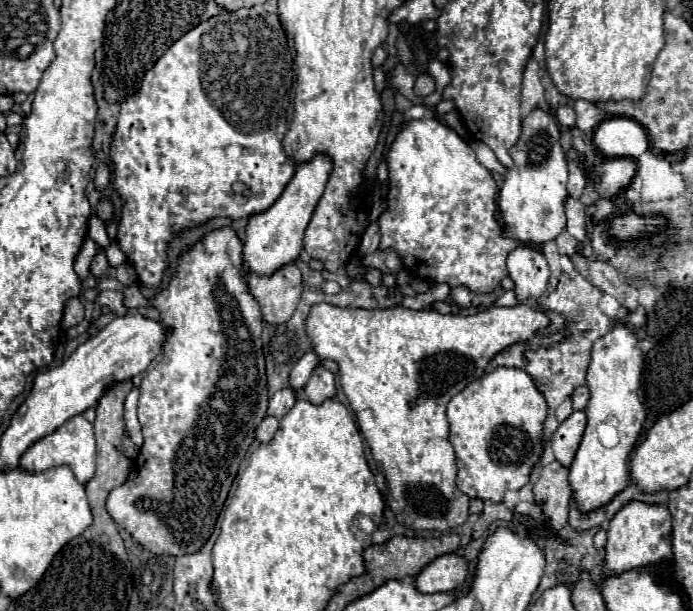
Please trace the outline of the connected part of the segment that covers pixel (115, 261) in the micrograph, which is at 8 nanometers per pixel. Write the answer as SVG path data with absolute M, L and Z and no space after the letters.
M115 239L109 243L109 261L111 261L111 265L113 265L113 267L117 267L119 263L125 263L125 261L127 261L125 253L119 249L119 245L117 245L117 241L115 241Z

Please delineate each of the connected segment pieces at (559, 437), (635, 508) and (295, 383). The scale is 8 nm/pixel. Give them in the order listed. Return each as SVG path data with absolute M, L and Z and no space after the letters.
M573 411L561 425L559 429L555 431L553 439L551 439L551 449L555 453L555 459L569 467L575 453L577 453L577 447L581 443L581 437L583 437L583 431L585 431L585 425L587 425L587 415L585 411Z
M643 501L625 503L609 521L605 545L607 573L623 573L643 565L665 565L673 557L671 537L671 513L667 505L649 505Z
M309 351L303 359L299 359L299 363L293 367L291 375L289 375L289 387L293 387L295 391L301 391L305 387L305 383L309 381L313 369L319 365L319 359L313 351Z

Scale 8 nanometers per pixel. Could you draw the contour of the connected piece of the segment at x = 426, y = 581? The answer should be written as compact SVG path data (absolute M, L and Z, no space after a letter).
M447 553L421 569L421 573L413 577L413 583L421 593L447 593L461 587L467 581L467 575L467 561L455 553Z

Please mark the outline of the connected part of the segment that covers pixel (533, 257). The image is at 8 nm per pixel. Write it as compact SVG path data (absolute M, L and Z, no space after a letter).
M519 245L509 253L507 269L515 283L519 303L527 299L539 299L545 293L549 281L549 265L541 249Z

